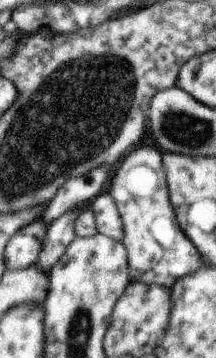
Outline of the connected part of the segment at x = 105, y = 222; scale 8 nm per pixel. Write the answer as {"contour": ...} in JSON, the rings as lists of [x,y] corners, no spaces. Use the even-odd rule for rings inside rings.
{"contour":[[[103,193],[97,196],[89,207],[94,214],[97,231],[114,241],[122,242],[125,237],[123,223],[111,195]]]}

